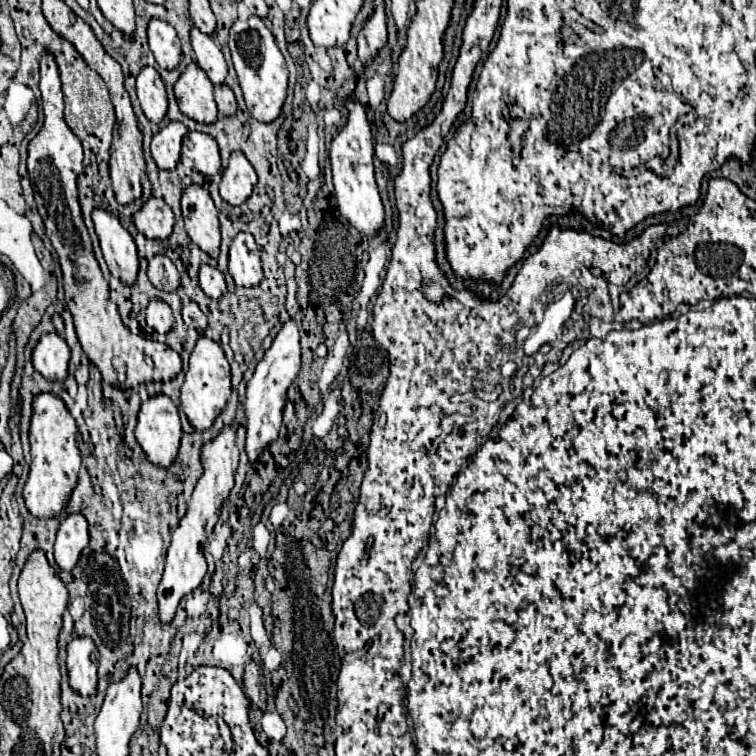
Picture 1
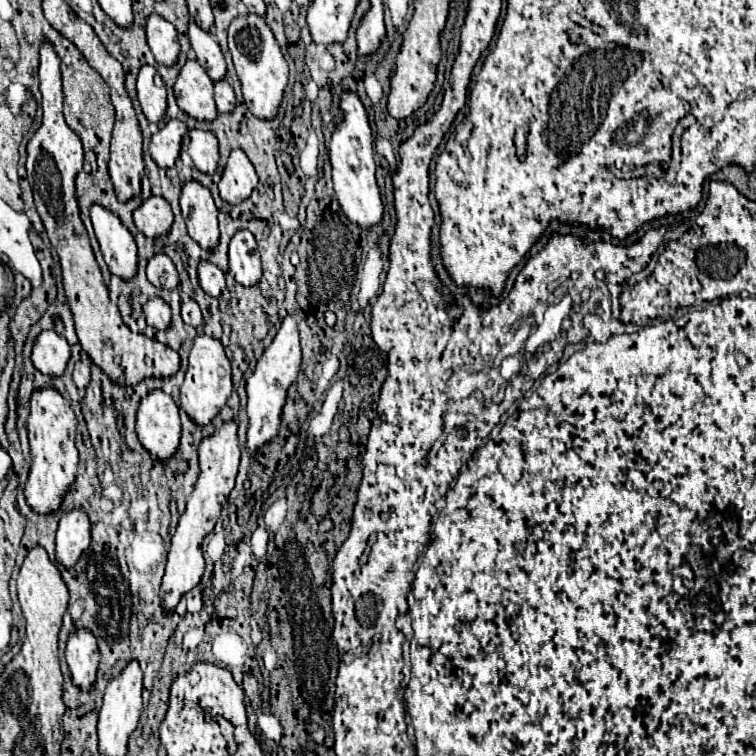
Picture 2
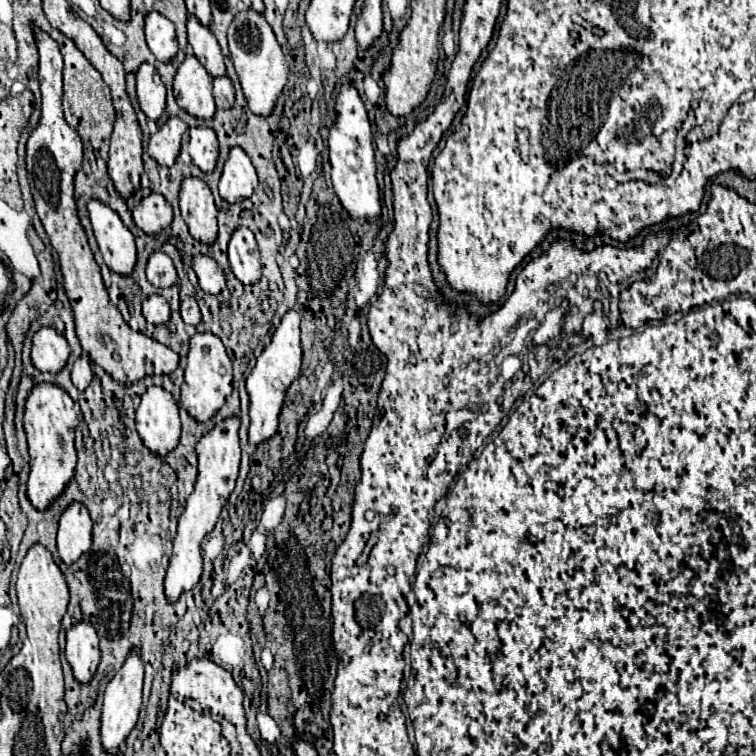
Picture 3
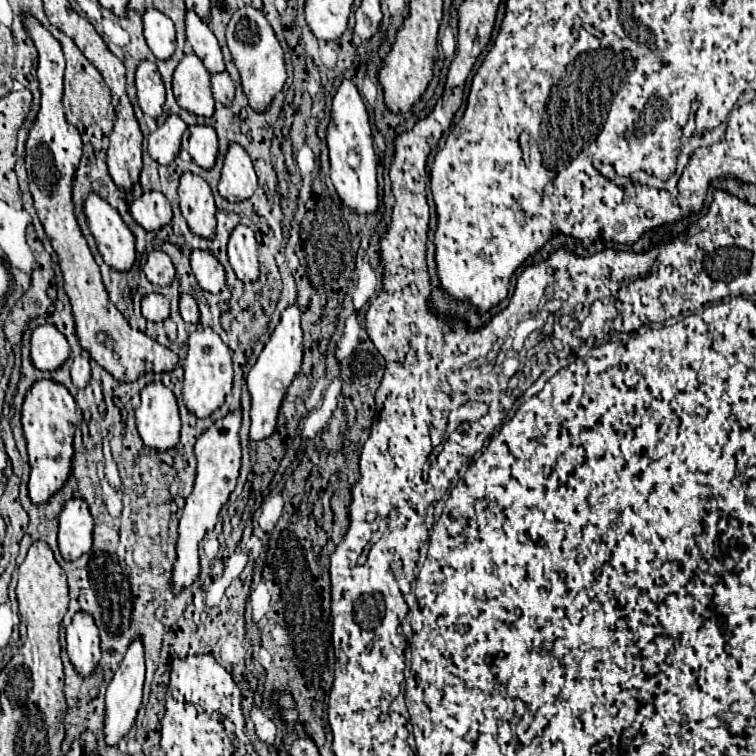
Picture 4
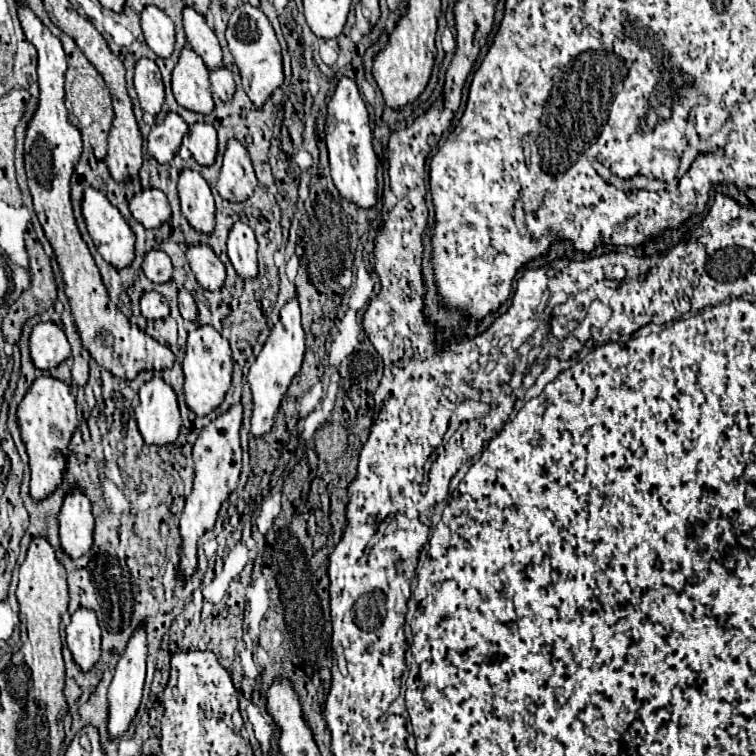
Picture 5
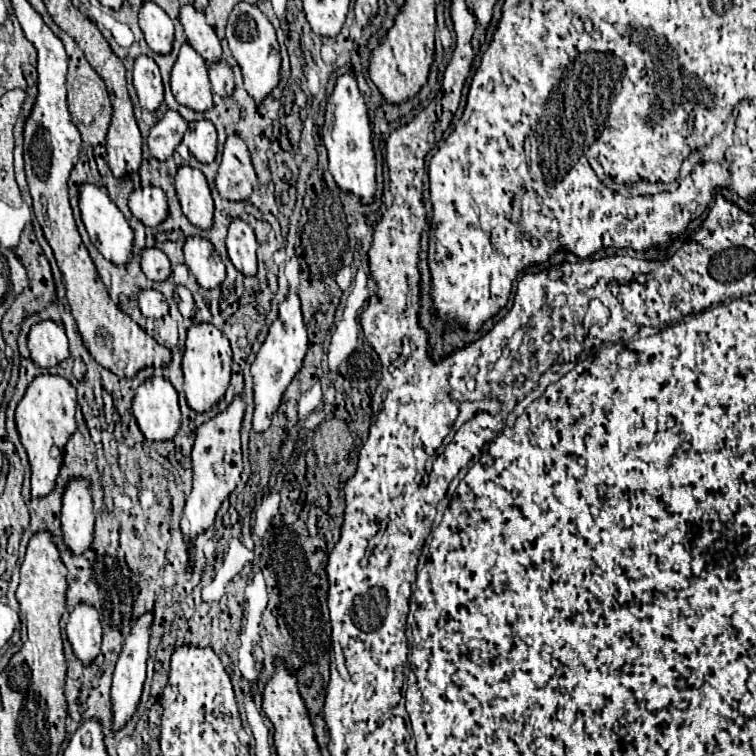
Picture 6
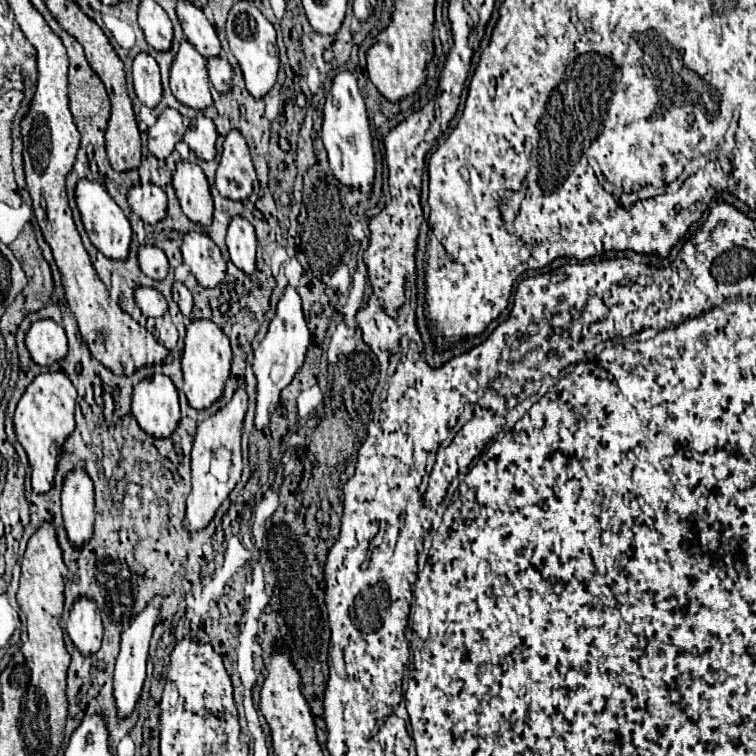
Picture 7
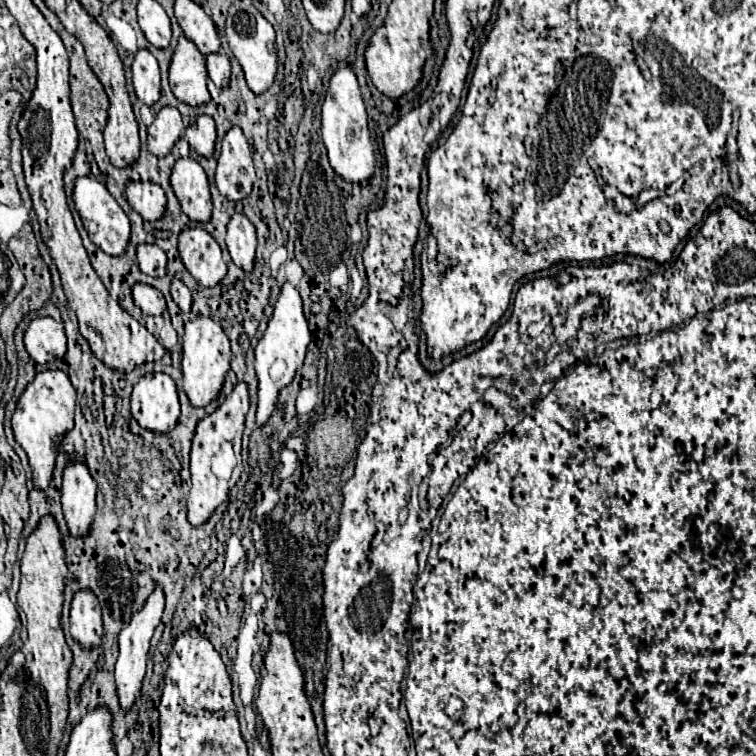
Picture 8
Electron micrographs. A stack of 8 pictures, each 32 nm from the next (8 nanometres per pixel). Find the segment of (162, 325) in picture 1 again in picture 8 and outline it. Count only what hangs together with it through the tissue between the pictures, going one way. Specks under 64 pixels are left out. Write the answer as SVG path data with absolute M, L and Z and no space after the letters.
M134 284L132 286L132 298L134 304L144 312L144 314L162 314L166 310L166 300L160 290L148 286L148 284Z

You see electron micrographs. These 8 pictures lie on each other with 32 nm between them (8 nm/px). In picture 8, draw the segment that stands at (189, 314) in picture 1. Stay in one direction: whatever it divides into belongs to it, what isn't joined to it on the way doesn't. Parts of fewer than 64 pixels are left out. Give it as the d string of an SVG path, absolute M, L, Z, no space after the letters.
M174 276L172 278L172 284L170 284L170 294L174 298L174 302L180 306L182 312L190 312L190 304L192 304L192 296L190 296L190 290L186 288L186 284Z

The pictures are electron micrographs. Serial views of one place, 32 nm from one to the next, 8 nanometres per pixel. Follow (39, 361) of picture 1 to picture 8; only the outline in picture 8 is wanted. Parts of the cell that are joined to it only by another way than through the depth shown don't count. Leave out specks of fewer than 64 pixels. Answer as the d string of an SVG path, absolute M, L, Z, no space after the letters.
M44 316L44 318L34 318L26 332L24 332L24 344L28 354L40 362L52 362L54 358L60 358L66 354L66 334L64 334L64 324Z

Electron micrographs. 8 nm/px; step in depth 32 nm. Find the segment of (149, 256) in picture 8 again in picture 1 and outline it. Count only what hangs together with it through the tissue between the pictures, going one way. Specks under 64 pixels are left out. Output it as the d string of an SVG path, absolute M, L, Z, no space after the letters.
M164 254L154 256L148 264L148 278L150 282L166 292L174 292L180 286L180 274L176 270L176 266L172 264L172 260Z

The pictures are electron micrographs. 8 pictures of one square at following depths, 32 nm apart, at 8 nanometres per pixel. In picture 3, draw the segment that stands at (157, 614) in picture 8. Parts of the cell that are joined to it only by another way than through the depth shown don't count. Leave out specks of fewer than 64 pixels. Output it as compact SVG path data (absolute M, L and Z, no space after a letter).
M132 648L126 656L122 668L116 672L116 676L108 682L106 694L104 694L104 710L102 710L102 746L108 752L118 752L120 744L126 740L130 730L134 728L138 720L138 712L142 706L142 680L144 680L144 664L140 658L140 650Z

